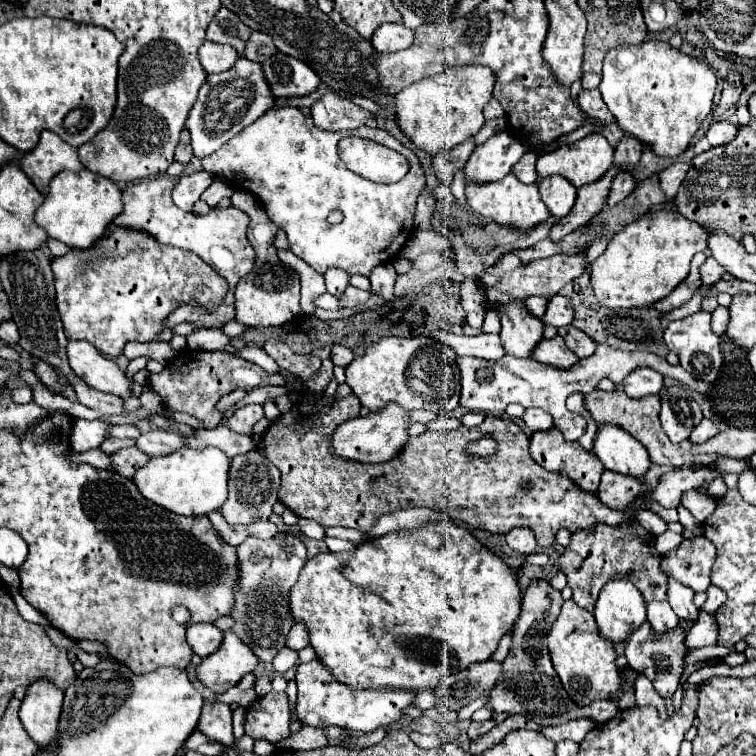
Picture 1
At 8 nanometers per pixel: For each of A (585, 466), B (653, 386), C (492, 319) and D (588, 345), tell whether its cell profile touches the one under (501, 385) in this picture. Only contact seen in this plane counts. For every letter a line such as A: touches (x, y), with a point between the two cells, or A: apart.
A: touches (563, 436)
B: touches (643, 367)
C: apart
D: touches (591, 354)

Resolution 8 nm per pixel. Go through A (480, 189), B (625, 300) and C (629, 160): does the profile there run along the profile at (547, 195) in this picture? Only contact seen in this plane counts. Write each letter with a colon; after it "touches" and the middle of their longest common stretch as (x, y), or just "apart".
A: touches (542, 199)
B: apart
C: apart

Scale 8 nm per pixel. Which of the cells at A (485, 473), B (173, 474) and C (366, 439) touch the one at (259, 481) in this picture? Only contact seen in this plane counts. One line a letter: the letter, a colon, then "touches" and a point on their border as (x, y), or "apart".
A: touches (274, 466)
B: touches (227, 484)
C: apart

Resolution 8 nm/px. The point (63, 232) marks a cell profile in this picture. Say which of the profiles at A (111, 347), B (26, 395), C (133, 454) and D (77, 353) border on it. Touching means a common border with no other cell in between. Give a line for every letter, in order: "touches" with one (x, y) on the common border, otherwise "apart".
A: touches (93, 244)
B: apart
C: apart
D: apart

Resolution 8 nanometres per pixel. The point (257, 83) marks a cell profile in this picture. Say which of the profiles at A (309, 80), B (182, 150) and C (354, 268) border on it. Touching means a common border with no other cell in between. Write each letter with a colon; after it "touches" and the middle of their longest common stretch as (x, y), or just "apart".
A: touches (267, 83)
B: touches (189, 140)
C: touches (236, 133)

